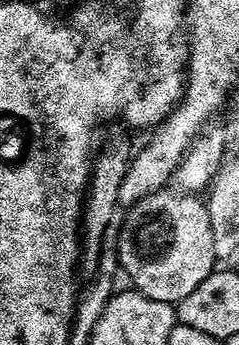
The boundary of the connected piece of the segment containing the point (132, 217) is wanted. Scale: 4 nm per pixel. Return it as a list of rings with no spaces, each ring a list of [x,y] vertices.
[[[163,188],[154,194],[144,196],[125,213],[126,223],[121,223],[118,231],[118,264],[121,273],[126,273],[130,277],[129,285],[142,294],[145,298],[152,300],[160,300],[161,302],[169,302],[177,304],[181,298],[188,296],[188,292],[192,292],[192,288],[196,288],[196,284],[200,284],[200,280],[207,278],[211,272],[216,269],[216,254],[214,252],[214,237],[212,237],[212,225],[209,219],[207,203],[203,201],[197,193],[194,192],[179,192],[174,188]]]

